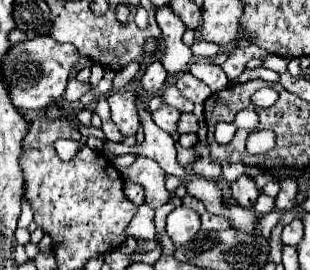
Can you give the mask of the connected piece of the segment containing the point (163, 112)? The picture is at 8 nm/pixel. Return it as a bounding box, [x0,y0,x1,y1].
[153,105,181,135]

